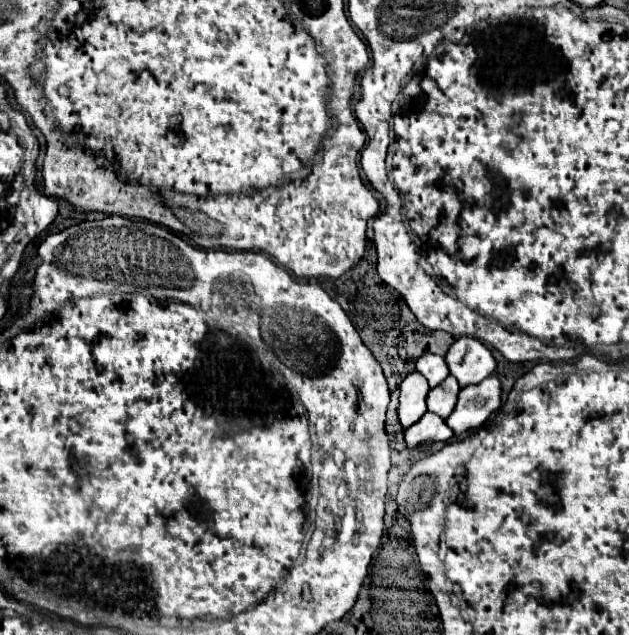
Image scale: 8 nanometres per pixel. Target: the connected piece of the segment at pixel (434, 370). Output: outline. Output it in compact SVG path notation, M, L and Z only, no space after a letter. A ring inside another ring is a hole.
M422 355L416 361L416 371L420 371L428 379L430 387L440 385L450 375L448 365L446 365L444 357L440 357L440 355Z

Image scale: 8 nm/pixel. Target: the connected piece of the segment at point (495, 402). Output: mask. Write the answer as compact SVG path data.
M490 375L482 383L460 389L458 403L452 415L446 419L448 427L456 435L478 429L494 411L500 409L500 395L502 387L498 375Z

